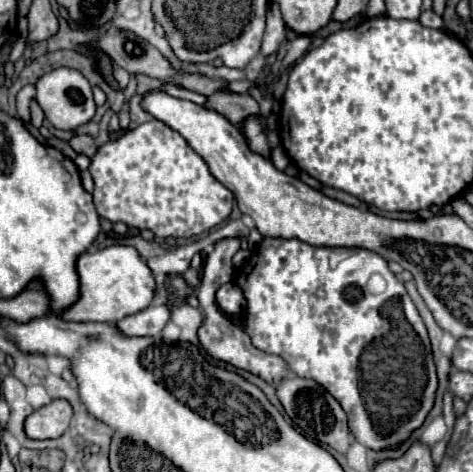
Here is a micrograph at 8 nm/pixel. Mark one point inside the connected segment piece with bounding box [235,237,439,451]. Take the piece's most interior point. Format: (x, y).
(297, 307)

